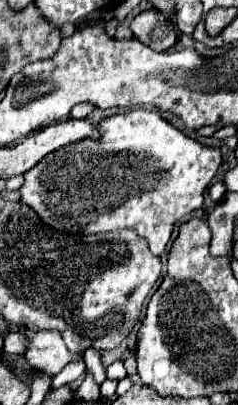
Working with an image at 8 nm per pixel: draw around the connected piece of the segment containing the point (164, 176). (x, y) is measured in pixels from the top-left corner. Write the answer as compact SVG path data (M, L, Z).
M143 107L101 119L97 123L97 131L97 139L87 137L85 141L61 147L45 155L37 167L29 169L23 175L25 183L19 189L21 201L29 205L45 225L69 235L135 229L139 237L145 237L151 253L161 257L171 239L173 225L203 205L205 189L221 165L221 151L189 139L171 123L163 121L159 111Z

